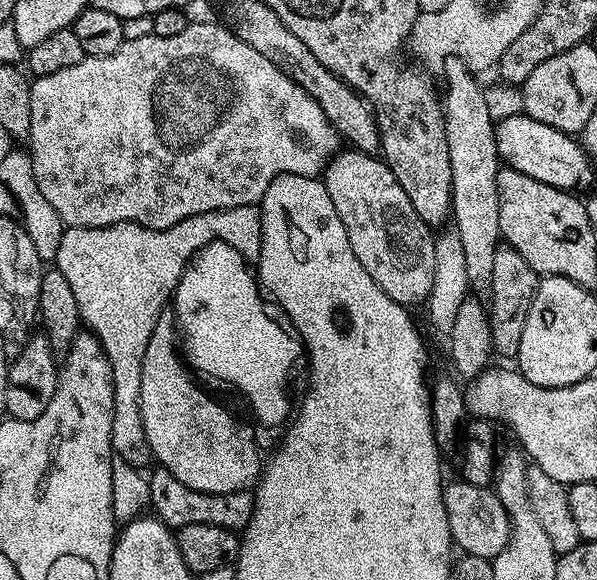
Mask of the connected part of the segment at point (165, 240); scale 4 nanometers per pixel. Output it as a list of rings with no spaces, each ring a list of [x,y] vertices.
[[[255,205],[230,207],[194,215],[174,223],[174,227],[165,229],[147,229],[138,223],[118,223],[110,227],[82,227],[73,225],[65,228],[62,241],[58,246],[54,267],[66,275],[74,290],[74,299],[78,299],[78,311],[81,322],[102,343],[106,359],[110,359],[110,371],[114,383],[114,419],[112,420],[112,451],[134,468],[143,470],[144,465],[151,466],[154,458],[150,443],[146,443],[146,431],[142,431],[142,359],[146,355],[146,343],[150,343],[150,334],[154,332],[154,323],[158,323],[161,313],[173,300],[173,293],[179,285],[188,261],[200,248],[214,240],[222,240],[234,247],[248,263],[260,260],[262,251],[262,223],[260,211]]]

